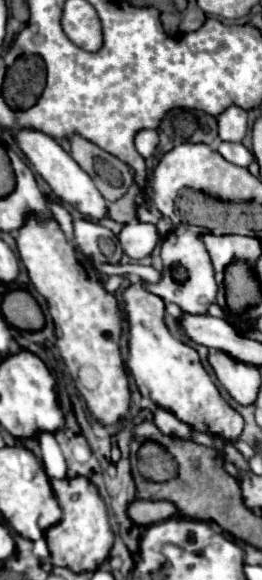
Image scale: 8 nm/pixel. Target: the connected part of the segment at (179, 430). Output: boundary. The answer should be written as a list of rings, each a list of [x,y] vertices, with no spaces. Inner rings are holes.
[[[156,407],[154,423],[164,435],[170,435],[170,437],[190,437],[190,433],[192,433],[186,423],[178,421],[178,417],[174,413],[170,413],[168,409],[162,409],[162,407]]]

